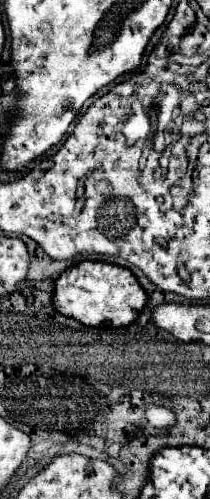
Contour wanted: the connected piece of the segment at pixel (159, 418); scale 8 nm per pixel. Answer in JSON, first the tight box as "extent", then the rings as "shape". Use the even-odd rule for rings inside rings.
{"extent":[147,405,173,427],"shape":[[[149,405],[147,407],[147,419],[155,425],[155,427],[169,427],[173,423],[173,413],[167,407],[157,407],[157,405]]]}

